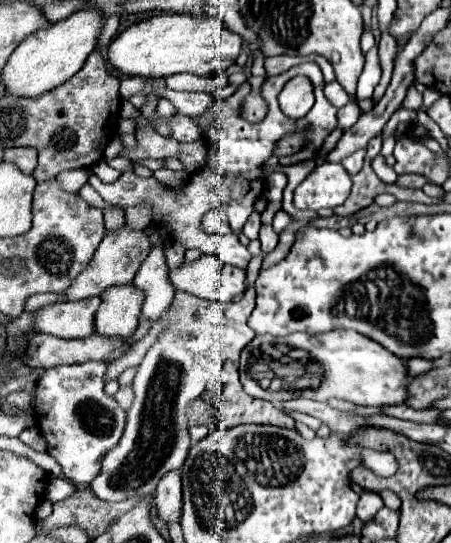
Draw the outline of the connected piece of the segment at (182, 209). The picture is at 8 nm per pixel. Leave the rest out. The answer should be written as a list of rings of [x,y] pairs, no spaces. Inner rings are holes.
[[[316,62],[298,64],[298,66],[292,66],[290,70],[278,74],[278,76],[266,78],[266,82],[262,84],[262,98],[268,104],[268,114],[260,122],[248,122],[248,120],[242,118],[242,104],[244,104],[244,98],[248,94],[250,94],[250,84],[244,82],[244,84],[240,84],[240,88],[228,100],[216,100],[214,106],[204,116],[196,118],[198,126],[206,134],[206,140],[209,145],[208,158],[206,158],[204,168],[198,174],[192,176],[188,186],[184,186],[180,190],[172,190],[172,188],[162,186],[154,178],[140,178],[134,172],[124,172],[114,184],[102,184],[100,178],[92,174],[88,178],[88,184],[104,198],[104,202],[108,202],[112,206],[126,208],[126,206],[150,204],[154,218],[166,220],[166,224],[174,230],[174,238],[180,240],[186,248],[198,248],[204,254],[214,254],[222,262],[246,270],[252,254],[248,252],[246,246],[240,244],[236,232],[242,230],[242,226],[246,224],[248,216],[254,212],[254,200],[261,196],[264,191],[268,175],[262,172],[262,164],[270,159],[278,140],[282,140],[286,136],[292,136],[292,134],[304,134],[306,144],[296,154],[280,157],[279,163],[281,165],[292,165],[303,161],[304,158],[312,158],[314,152],[322,146],[324,138],[338,126],[336,108],[324,96],[324,78],[322,78],[320,66]],[[298,74],[310,78],[310,82],[314,86],[314,92],[316,92],[316,104],[314,104],[314,110],[310,110],[304,118],[292,120],[292,118],[288,118],[288,116],[284,116],[280,112],[278,94],[284,88],[284,84],[290,78],[298,76]],[[180,194],[182,194],[182,198],[180,198]],[[212,208],[222,208],[228,214],[230,228],[234,230],[232,234],[228,234],[228,236],[208,234],[200,226],[202,216],[206,212],[210,212]]]

